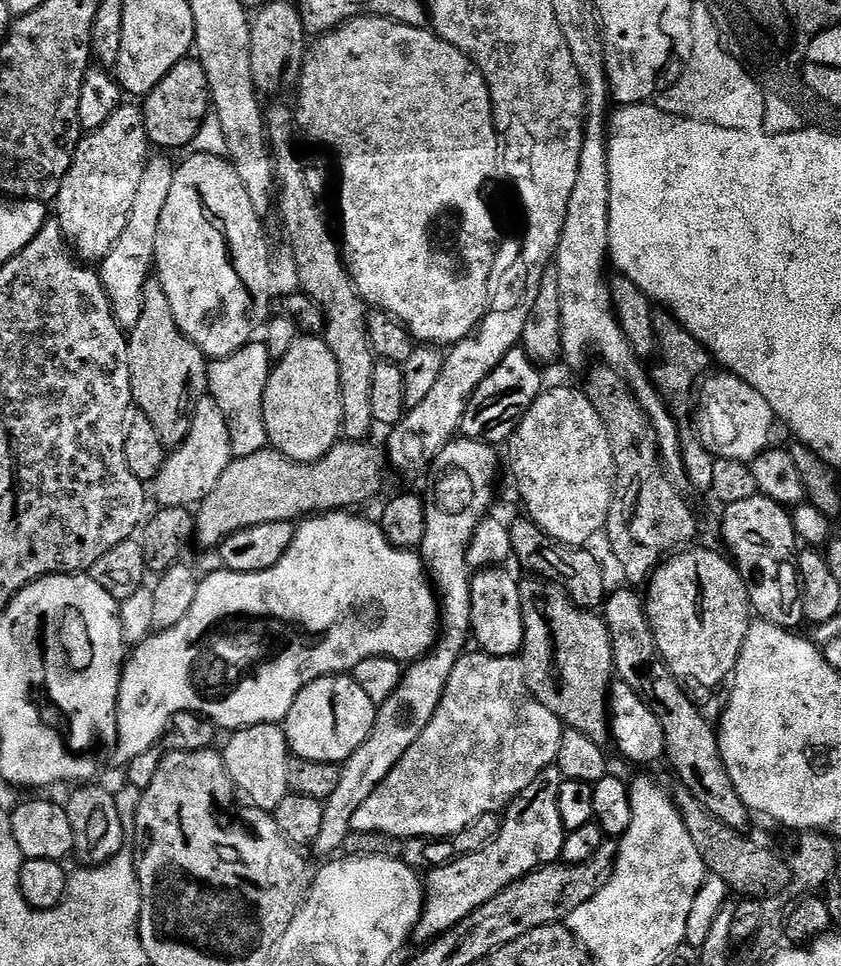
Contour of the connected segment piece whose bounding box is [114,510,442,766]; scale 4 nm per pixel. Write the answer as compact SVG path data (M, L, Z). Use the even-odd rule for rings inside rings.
M351 511L326 512L313 514L303 521L292 533L292 541L286 554L273 568L265 572L229 572L223 570L205 575L197 586L197 596L189 612L177 625L164 631L157 631L148 636L144 643L135 645L136 652L127 657L124 672L120 676L120 695L122 697L116 713L116 742L114 751L124 766L131 763L147 751L155 749L160 743L160 735L169 731L174 717L180 712L191 712L207 718L217 729L239 730L258 726L259 724L280 724L294 706L298 694L310 682L320 676L348 674L358 667L363 660L375 656L392 657L401 662L415 662L432 652L437 645L438 633L441 631L441 605L437 593L426 575L426 564L415 551L407 547L396 549L384 537L384 532L376 524L352 516Z

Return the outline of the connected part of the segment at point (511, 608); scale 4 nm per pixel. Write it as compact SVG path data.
M500 566L486 567L471 577L472 588L472 625L471 635L477 640L479 651L489 656L515 657L524 647L524 607L520 601L520 589L517 581Z

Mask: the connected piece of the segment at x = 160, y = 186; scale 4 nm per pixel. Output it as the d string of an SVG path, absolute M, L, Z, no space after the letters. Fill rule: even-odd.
M149 155L142 182L138 186L138 198L134 198L134 208L130 210L130 218L126 222L126 230L122 230L122 238L118 238L118 242L106 253L98 268L105 294L112 304L112 315L125 330L138 326L138 318L142 315L144 287L153 275L152 259L156 256L156 248L158 249L162 210L174 182L176 168L164 156L167 155Z

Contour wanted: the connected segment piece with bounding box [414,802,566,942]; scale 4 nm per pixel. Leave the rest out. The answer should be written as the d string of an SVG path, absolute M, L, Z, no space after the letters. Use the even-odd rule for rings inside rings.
M516 802L507 809L500 835L492 844L469 856L458 856L441 868L432 868L426 876L424 889L424 912L416 925L415 939L432 942L464 923L468 915L478 910L494 894L506 886L518 882L546 864L555 864L563 854L566 837L562 818L555 803L548 802L545 808L528 808L524 802Z

